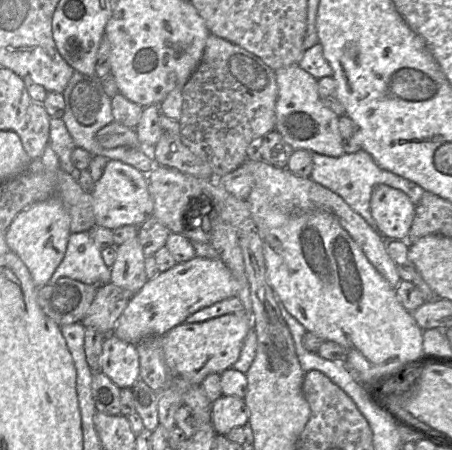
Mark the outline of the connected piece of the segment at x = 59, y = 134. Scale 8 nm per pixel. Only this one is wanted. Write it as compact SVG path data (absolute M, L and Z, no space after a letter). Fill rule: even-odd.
M51 117L49 144L59 158L60 168L68 172L79 182L80 170L71 161L71 154L76 144L69 133L63 118Z

